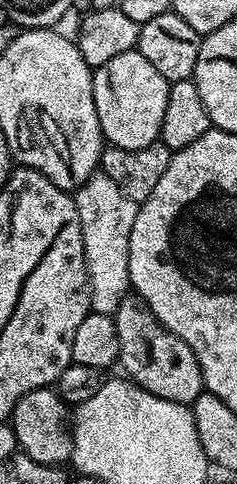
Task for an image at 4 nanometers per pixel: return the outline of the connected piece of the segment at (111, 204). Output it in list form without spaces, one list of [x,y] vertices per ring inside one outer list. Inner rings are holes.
[[[95,171],[79,189],[73,190],[72,196],[82,224],[90,308],[95,313],[117,314],[117,309],[121,305],[123,308],[131,292],[128,239],[132,235],[132,223],[136,223],[139,202],[128,199],[128,195],[124,195],[124,191],[120,191],[120,187],[100,171]]]

